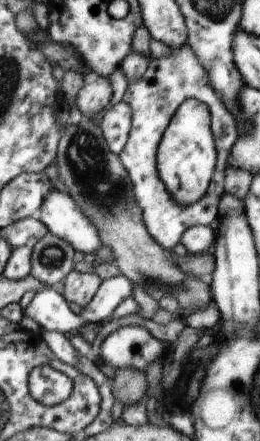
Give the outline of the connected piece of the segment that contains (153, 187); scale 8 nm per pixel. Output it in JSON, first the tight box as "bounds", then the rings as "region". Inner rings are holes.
{"bounds":[119,44,236,248],"region":[[[186,44],[182,47],[173,47],[170,55],[158,59],[151,58],[147,61],[147,68],[144,75],[126,86],[121,101],[128,103],[132,109],[130,131],[126,138],[124,147],[119,151],[120,163],[128,173],[132,183],[132,193],[136,199],[136,205],[142,211],[142,223],[144,223],[150,237],[160,247],[171,248],[180,242],[184,231],[192,226],[216,226],[216,207],[223,193],[224,167],[230,148],[234,145],[236,127],[232,121],[232,115],[226,113],[220,96],[212,91],[208,85],[208,72],[198,63],[196,55],[190,51]],[[187,99],[201,101],[208,108],[210,116],[210,128],[213,137],[213,144],[216,151],[215,166],[208,189],[196,203],[188,207],[180,207],[174,203],[174,199],[166,193],[164,184],[155,171],[155,157],[159,147],[162,134],[171,122],[172,115],[178,107]]]}

